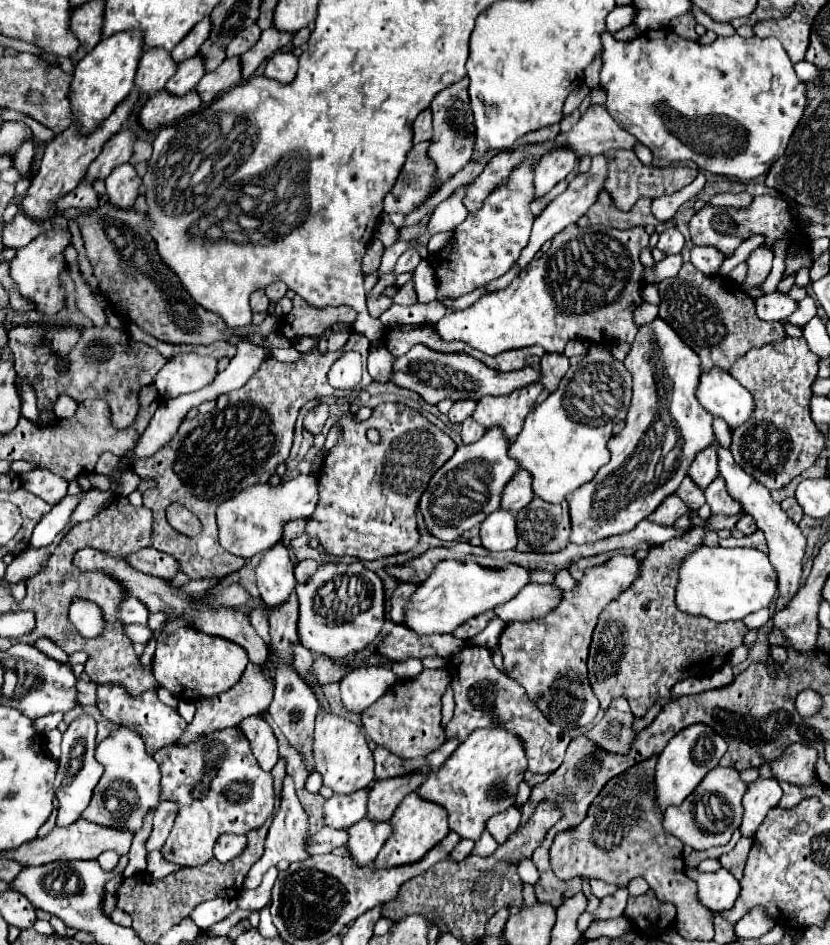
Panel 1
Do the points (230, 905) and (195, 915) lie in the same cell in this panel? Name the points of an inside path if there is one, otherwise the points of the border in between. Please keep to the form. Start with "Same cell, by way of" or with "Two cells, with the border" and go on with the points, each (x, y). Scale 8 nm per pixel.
Same cell, by way of (218, 907)

